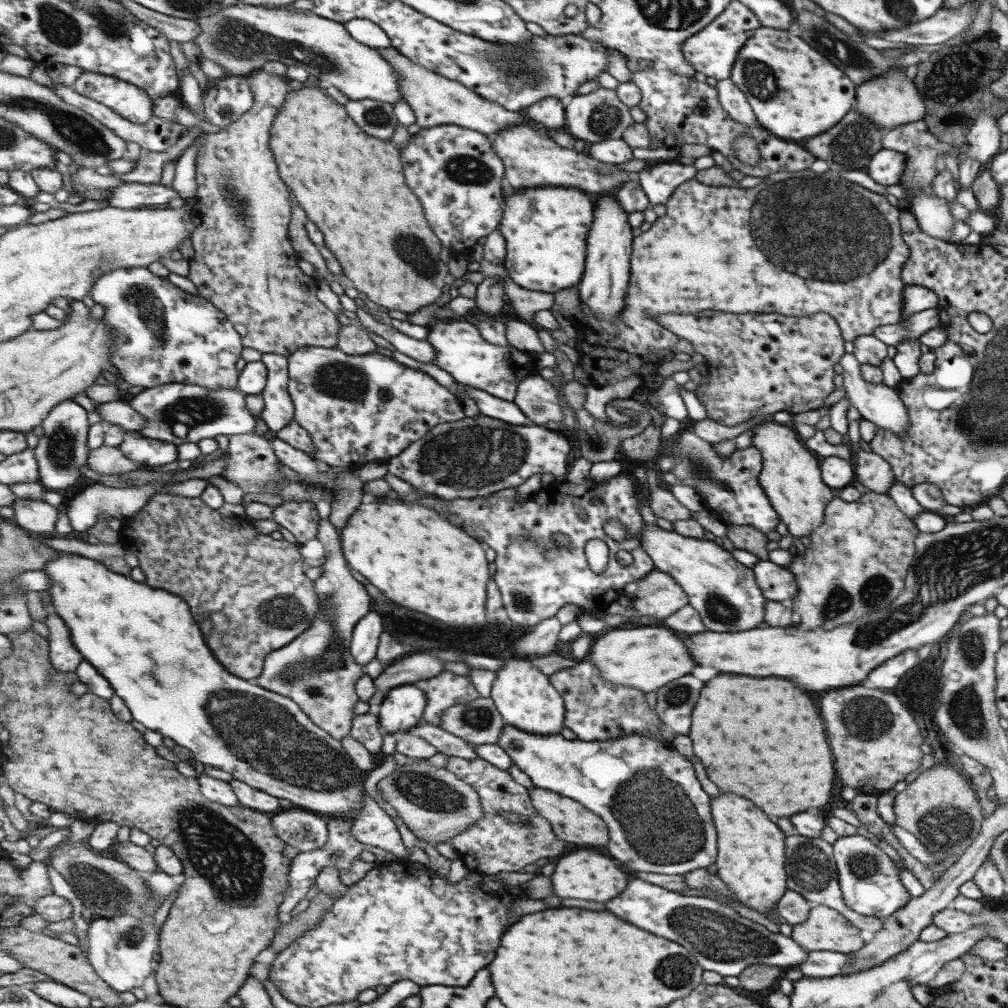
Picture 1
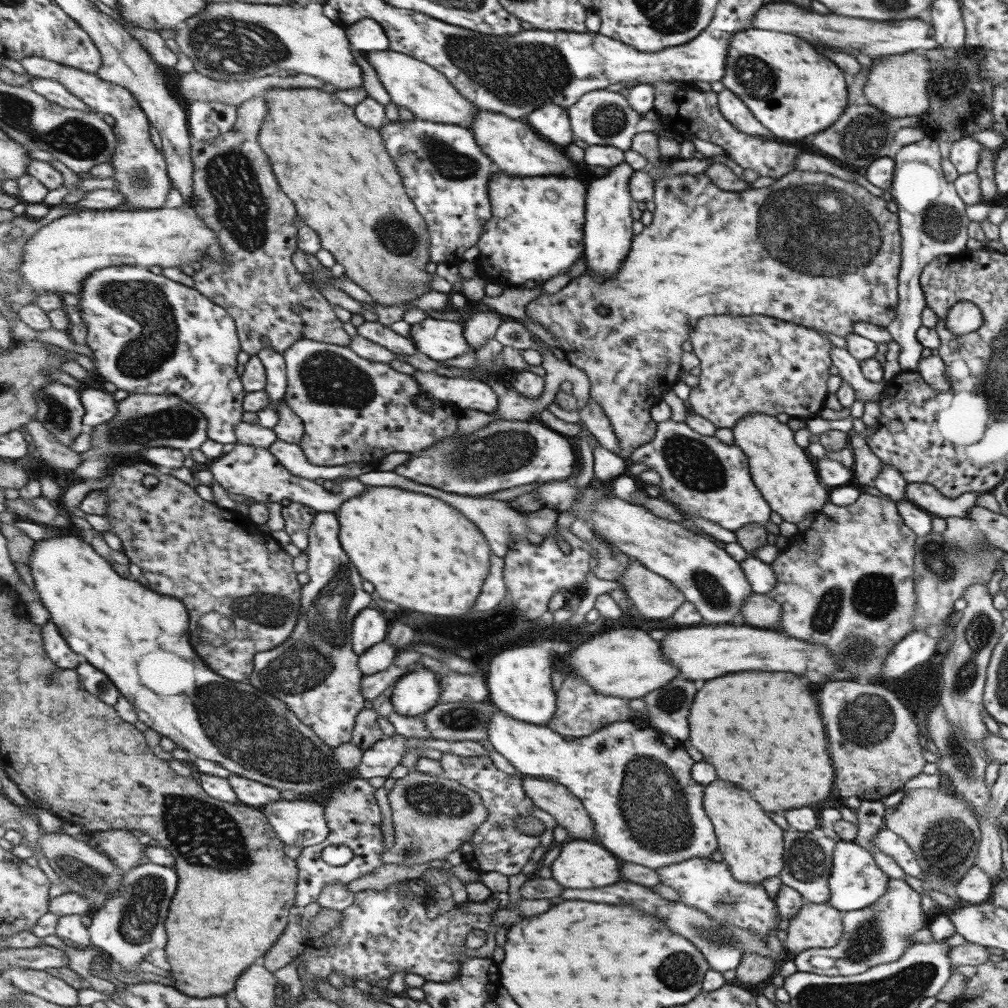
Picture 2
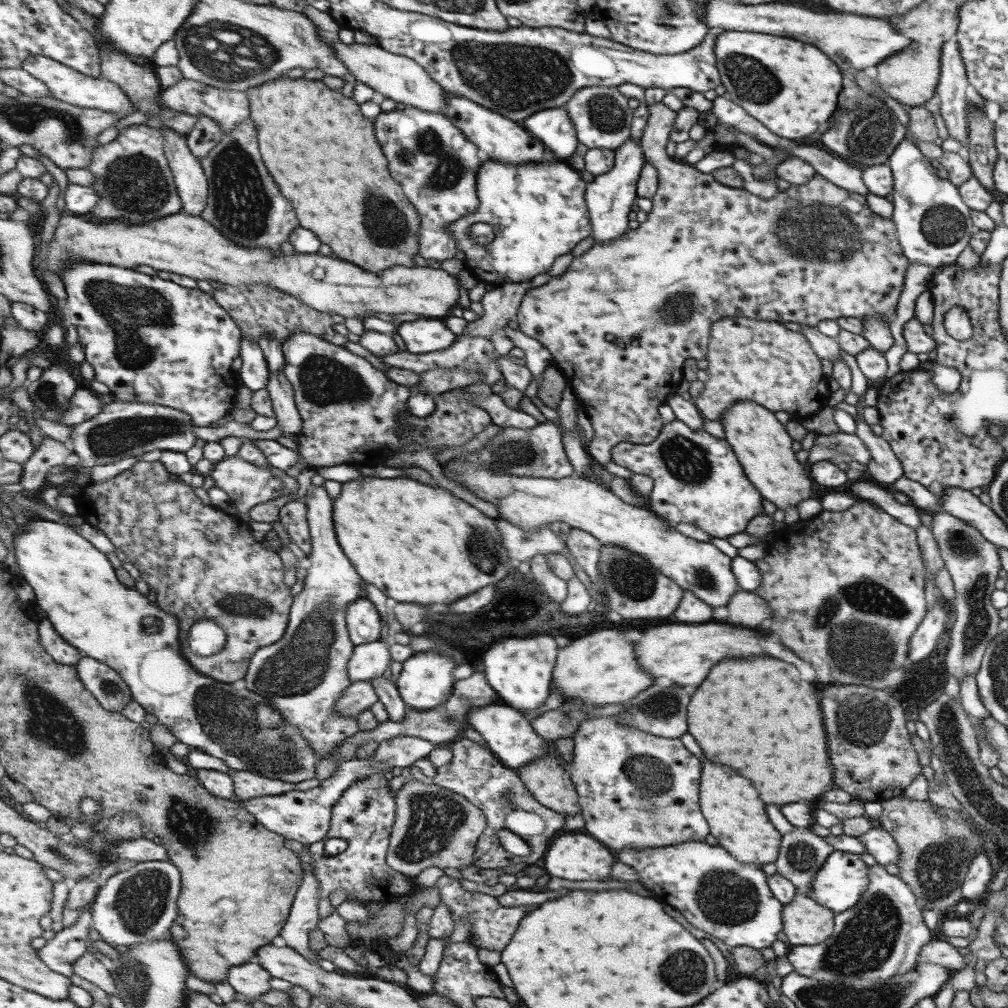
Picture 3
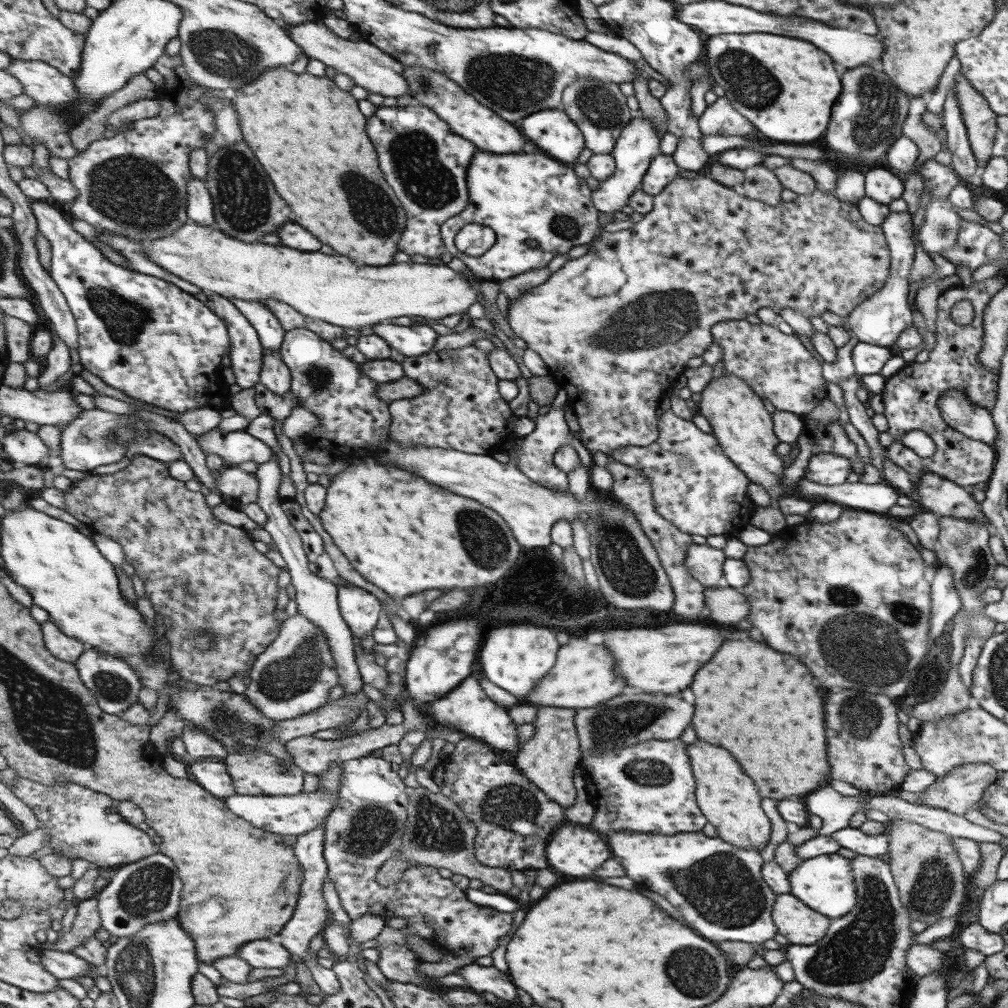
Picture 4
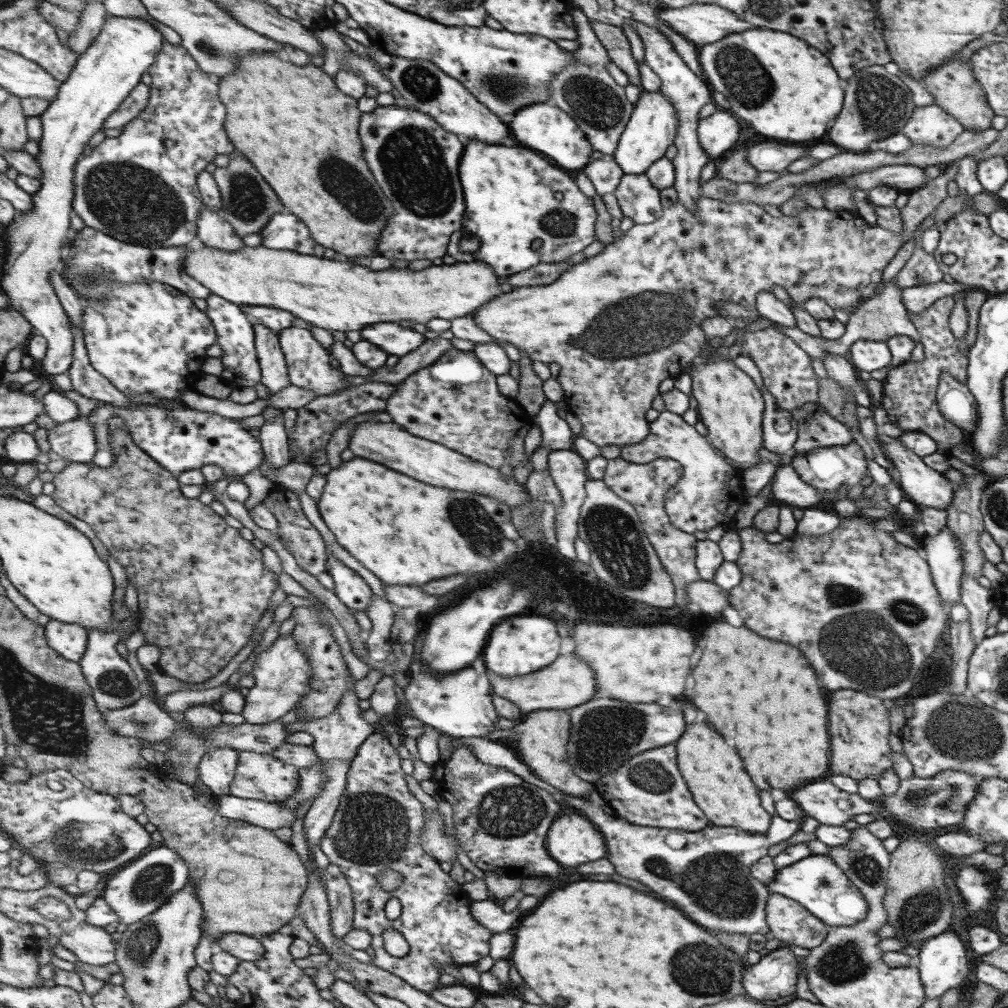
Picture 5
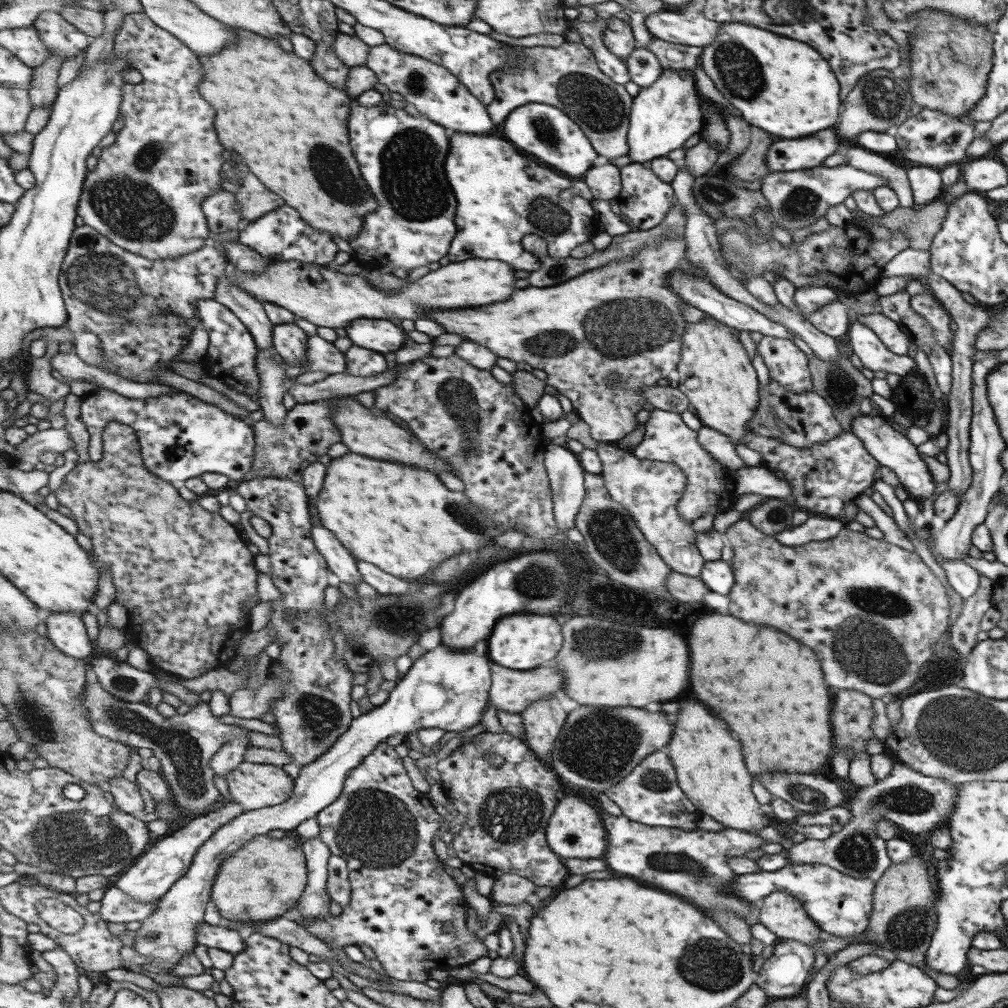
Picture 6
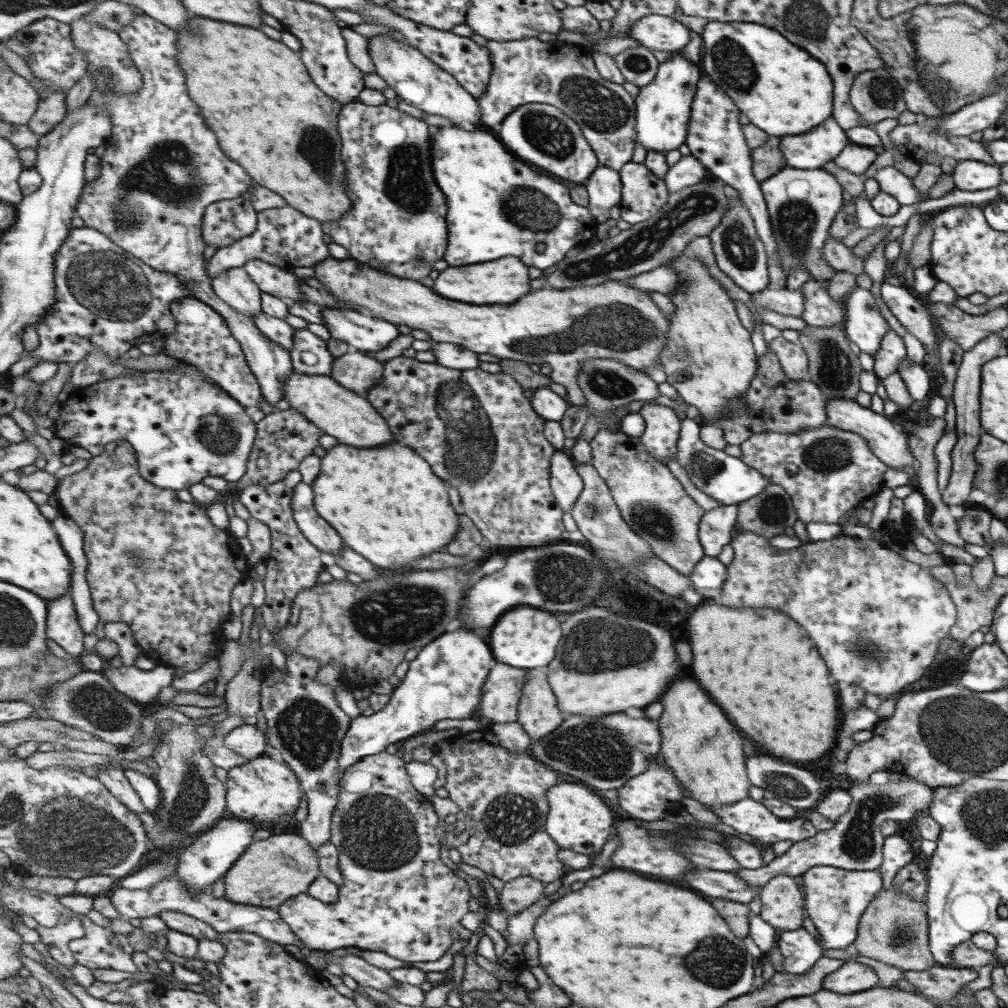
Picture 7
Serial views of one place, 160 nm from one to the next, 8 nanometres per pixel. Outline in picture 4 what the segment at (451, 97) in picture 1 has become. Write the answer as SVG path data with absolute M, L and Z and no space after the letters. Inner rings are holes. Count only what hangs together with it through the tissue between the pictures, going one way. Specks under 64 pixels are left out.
M311 20L300 25L288 25L288 33L290 37L304 50L310 58L320 60L327 65L328 68L334 68L337 73L347 74L355 79L357 85L366 89L369 93L381 93L383 96L405 96L405 94L412 97L412 90L409 88L409 83L404 77L404 68L400 60L393 58L393 55L385 52L381 47L375 46L373 43L363 41L351 41L347 38L341 38L335 34L323 20Z

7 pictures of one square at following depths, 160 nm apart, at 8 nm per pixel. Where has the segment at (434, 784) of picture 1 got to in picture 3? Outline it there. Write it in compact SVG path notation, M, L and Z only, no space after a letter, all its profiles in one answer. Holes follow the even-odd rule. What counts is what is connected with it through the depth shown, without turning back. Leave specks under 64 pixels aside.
M412 777L397 791L396 803L398 809L396 823L390 838L388 862L389 867L397 872L397 876L417 877L423 870L430 867L465 869L473 865L476 844L483 836L485 829L488 828L488 818L484 810L475 806L462 794L437 786L434 782L427 784L427 782L421 782Z

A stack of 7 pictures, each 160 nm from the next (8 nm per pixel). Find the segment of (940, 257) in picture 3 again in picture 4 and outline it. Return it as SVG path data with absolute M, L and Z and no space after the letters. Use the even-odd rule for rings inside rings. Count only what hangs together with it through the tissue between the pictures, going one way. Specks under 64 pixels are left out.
M901 135L889 146L889 150L884 156L886 162L883 167L905 181L907 175L913 171L913 164L917 156L918 149L915 144L909 138ZM932 200L924 210L924 221L917 231L919 248L928 254L941 256L957 242L957 231L961 218L949 209L949 200Z

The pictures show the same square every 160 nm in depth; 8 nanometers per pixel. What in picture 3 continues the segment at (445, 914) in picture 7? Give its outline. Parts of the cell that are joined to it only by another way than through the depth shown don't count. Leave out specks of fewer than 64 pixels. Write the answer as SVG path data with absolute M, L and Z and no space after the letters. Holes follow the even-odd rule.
M385 772L375 773L355 781L344 796L336 804L332 814L332 825L327 838L342 838L348 843L345 851L338 855L325 853L325 840L312 844L311 849L315 866L313 874L320 882L319 912L322 918L331 916L331 894L335 890L345 890L348 900L359 902L394 902L395 898L403 898L417 894L421 890L417 877L397 876L397 872L389 867L388 850L390 838L396 823L396 793L391 790ZM442 876L437 881L436 887L440 894L440 900L451 909L454 922L461 922L464 918L468 918L470 922L469 941L477 947L486 947L487 950L503 952L507 948L507 944L511 942L511 938L515 936L521 920L529 912L529 906L523 906L523 908L521 906L515 908L503 907L495 896L467 891L461 886L459 879L451 876Z

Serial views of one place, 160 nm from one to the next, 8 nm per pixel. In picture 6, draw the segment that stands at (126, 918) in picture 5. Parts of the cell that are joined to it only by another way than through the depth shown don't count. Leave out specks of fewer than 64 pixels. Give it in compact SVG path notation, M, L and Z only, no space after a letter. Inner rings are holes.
M216 775L216 785L225 796L223 806L200 817L194 817L186 827L173 830L167 836L154 840L145 854L141 855L138 861L130 867L130 870L126 870L117 878L116 888L130 894L140 903L150 903L163 898L172 886L189 872L198 848L209 840L221 826L244 814L245 807L230 798L228 780L223 775Z

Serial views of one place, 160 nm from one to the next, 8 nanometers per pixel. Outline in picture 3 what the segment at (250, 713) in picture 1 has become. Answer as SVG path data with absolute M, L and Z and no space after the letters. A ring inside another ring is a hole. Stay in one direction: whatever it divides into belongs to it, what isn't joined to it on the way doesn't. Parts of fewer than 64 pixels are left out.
M29 518L24 526L25 530L22 533L16 534L15 536L13 535L14 556L18 563L18 570L23 578L22 581L34 589L36 596L34 604L38 605L40 609L46 613L47 618L56 628L57 633L65 638L67 642L70 642L72 646L75 646L84 657L95 658L95 660L99 660L99 662L103 662L103 664L107 664L107 666L119 672L123 680L128 682L135 700L141 703L148 713L153 714L159 724L171 728L171 732L177 736L180 742L185 743L190 748L205 751L217 758L225 760L231 769L253 771L254 773L262 774L269 778L281 779L282 781L292 783L311 780L311 778L317 776L315 770L317 770L317 762L319 762L321 757L317 755L317 752L310 745L310 742L305 740L305 737L301 735L301 731L291 725L291 723L285 719L283 713L268 698L247 689L244 684L225 683L205 676L193 667L193 665L189 664L187 658L183 658L184 654L181 652L179 633L182 631L181 623L179 623L177 616L163 611L161 606L157 605L157 602L152 604L149 602L149 598L141 594L141 592L129 590L127 586L123 586L123 584L119 582L116 568L113 568L113 564L109 562L109 558L107 558L103 552L99 552L87 538L83 538L81 534L77 534L79 530L76 527L39 518L34 518L34 521Z

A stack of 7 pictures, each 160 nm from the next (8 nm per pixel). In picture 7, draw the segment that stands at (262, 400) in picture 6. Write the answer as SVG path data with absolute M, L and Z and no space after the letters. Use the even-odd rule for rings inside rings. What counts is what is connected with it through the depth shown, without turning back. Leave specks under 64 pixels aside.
M144 13L131 21L125 21L125 28L119 34L129 45L130 55L144 74L144 88L137 94L117 94L114 90L102 88L89 92L89 105L105 108L105 111L111 113L113 130L107 149L99 157L100 175L88 183L76 210L85 222L84 226L109 235L120 248L125 248L135 257L149 263L155 270L176 274L190 286L195 298L208 303L225 318L233 336L242 344L263 395L273 406L273 411L277 412L279 410L274 404L284 399L287 377L294 371L291 351L273 342L259 330L251 317L236 311L215 292L203 256L203 252L207 250L203 231L206 209L215 202L239 197L239 194L253 188L253 180L237 162L225 156L217 142L217 134L209 130L203 116L197 114L201 110L189 98L185 74L176 57L179 54L179 33Z

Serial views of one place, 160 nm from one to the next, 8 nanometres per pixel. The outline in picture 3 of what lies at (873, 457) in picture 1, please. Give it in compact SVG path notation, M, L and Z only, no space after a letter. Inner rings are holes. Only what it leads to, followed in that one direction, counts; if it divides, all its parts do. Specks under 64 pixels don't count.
M837 431L830 435L815 432L813 444L808 450L805 467L819 461L827 461L829 458L838 457L839 454L847 454L860 465L867 464L870 454L865 445L857 438L857 435Z

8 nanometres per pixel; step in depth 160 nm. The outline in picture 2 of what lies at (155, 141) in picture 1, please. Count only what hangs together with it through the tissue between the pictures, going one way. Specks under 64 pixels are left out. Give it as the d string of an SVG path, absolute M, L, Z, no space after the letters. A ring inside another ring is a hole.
M33 77L29 82L29 87L35 92L42 94L47 100L65 108L95 113L95 108L89 107L89 105L81 101L79 96L75 96L69 88L56 80Z

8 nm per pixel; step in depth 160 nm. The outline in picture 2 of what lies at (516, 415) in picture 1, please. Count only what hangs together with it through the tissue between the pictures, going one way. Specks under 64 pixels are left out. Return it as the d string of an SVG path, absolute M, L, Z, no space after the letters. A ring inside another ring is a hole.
M418 370L414 374L421 389L445 402L457 404L461 409L472 408L493 414L498 411L499 397L488 383L463 377L447 377L435 371Z

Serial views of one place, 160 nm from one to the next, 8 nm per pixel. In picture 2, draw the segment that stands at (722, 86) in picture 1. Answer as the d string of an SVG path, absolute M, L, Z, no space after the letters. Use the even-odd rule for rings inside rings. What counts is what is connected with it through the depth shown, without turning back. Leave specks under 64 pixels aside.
M723 88L716 94L716 103L719 104L721 117L729 122L737 131L755 137L773 138L769 130L765 130L739 100L733 92Z

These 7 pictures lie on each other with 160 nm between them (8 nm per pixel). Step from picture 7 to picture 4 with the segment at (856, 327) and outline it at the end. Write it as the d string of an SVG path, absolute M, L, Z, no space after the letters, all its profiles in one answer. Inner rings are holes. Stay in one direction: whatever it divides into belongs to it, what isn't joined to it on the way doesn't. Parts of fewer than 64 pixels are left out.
M858 341L853 346L850 355L854 366L854 376L859 378L866 374L877 374L892 355L893 353L888 347Z

